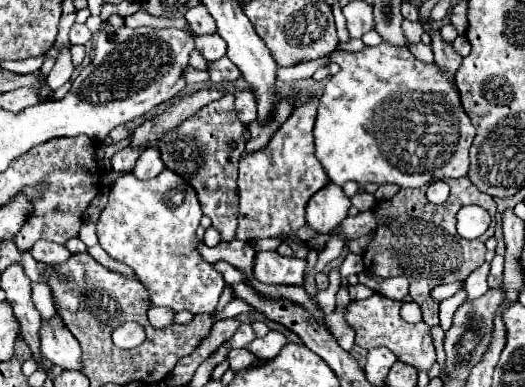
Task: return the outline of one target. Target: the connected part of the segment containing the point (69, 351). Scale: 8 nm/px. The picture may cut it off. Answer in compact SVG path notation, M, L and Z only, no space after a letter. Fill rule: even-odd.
M57 314L41 320L41 354L65 370L81 370L81 346Z

